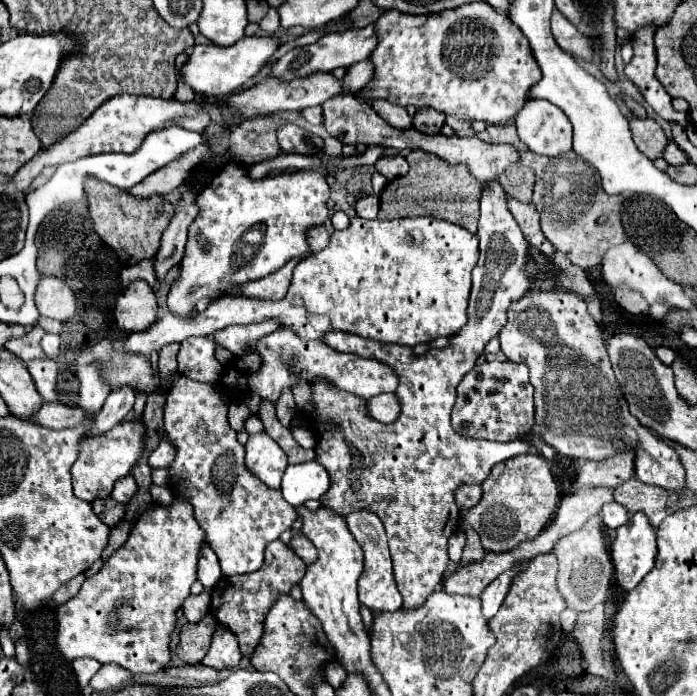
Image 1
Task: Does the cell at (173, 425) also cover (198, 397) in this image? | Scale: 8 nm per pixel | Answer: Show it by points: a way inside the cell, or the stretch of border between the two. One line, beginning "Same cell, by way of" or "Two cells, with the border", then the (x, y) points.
Same cell, by way of (168, 423)

